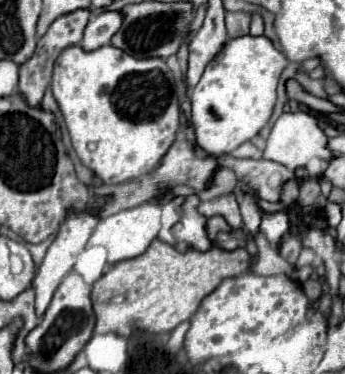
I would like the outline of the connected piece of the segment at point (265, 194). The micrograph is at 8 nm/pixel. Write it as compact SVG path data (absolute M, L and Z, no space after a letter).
M219 155L217 163L233 169L241 181L257 191L259 199L267 201L279 201L281 185L293 177L287 167L269 159L235 159L231 155Z

